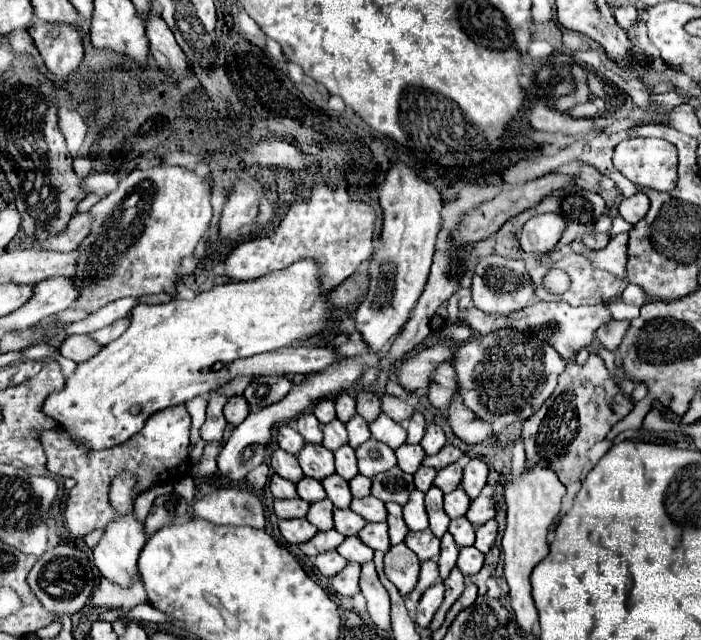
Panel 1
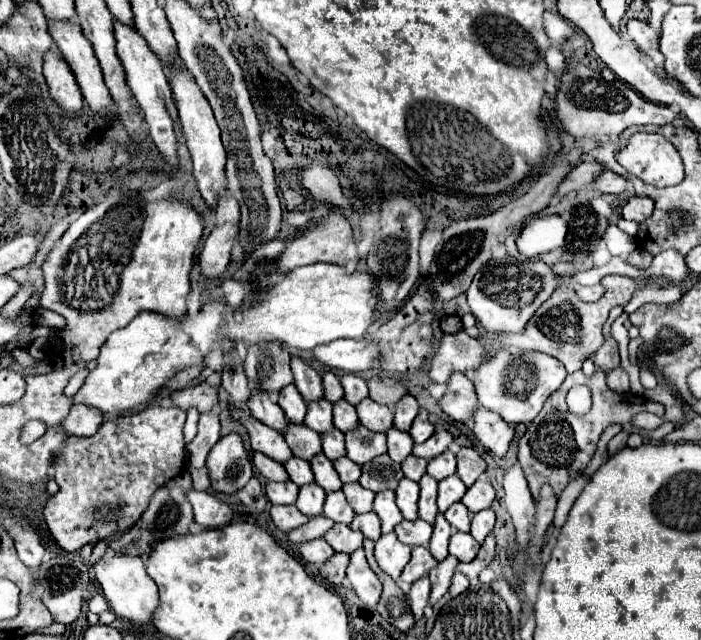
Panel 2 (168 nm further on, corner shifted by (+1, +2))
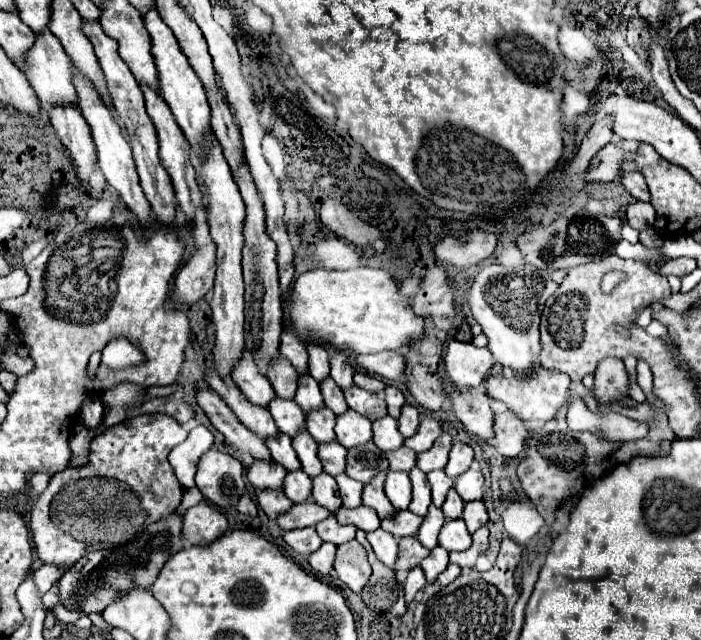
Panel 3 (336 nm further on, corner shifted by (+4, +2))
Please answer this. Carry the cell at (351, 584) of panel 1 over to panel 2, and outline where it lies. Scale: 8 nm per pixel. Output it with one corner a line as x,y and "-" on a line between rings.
337,552
335,556
331,556
331,560
327,560
327,562
319,568
319,572
321,572
321,576
323,576
327,582
331,582
331,584
343,584
347,564
349,564
349,554
339,554
339,552

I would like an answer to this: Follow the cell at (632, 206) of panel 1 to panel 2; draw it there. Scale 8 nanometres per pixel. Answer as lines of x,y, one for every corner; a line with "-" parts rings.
633,196
627,200
627,204
623,206
623,218
625,220
633,220
633,222
643,222
651,216
653,212
653,200
651,198
641,198
641,196

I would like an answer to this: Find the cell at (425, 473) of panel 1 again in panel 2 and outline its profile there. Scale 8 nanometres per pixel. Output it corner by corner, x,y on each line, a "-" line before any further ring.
411,454
411,456
407,456
407,460
403,460
401,470
403,470
405,478
419,482
419,478
425,474
425,466
427,466
427,460
417,458
417,456
413,456
413,454

